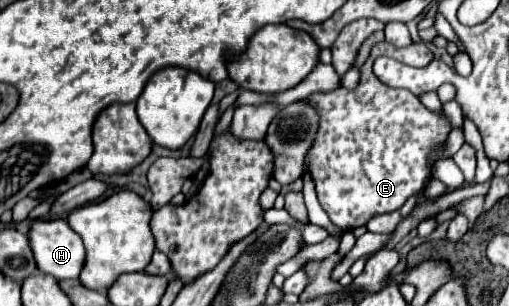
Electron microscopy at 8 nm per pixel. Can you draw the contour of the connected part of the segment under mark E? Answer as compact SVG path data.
M380 42L372 48L368 60L360 68L362 78L360 78L360 84L356 90L338 88L328 94L308 96L310 102L318 108L320 128L318 128L314 146L306 156L306 164L310 166L312 178L316 182L316 192L318 192L318 200L320 200L322 208L326 210L330 220L342 230L364 226L376 214L398 210L406 202L408 196L416 194L428 178L426 156L428 156L430 148L436 144L442 144L450 132L450 124L444 118L444 114L438 116L438 114L430 112L420 102L420 98L414 96L410 90L386 86L372 74L372 64L380 56L388 56L388 58L394 58L398 62L404 62L404 64L416 66L416 68L426 66L434 58L432 52L424 44L410 44L406 48L394 48L388 42Z

